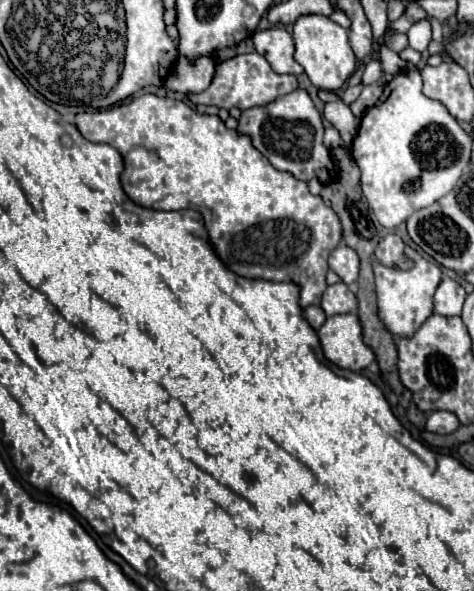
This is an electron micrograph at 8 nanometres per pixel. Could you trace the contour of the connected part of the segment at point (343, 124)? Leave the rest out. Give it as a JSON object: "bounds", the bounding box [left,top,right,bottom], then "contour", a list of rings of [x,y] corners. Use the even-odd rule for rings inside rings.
{"bounds":[324,102,358,144],"contour":[[[328,102],[324,108],[324,118],[340,132],[344,144],[350,144],[354,140],[358,120],[344,102]]]}

